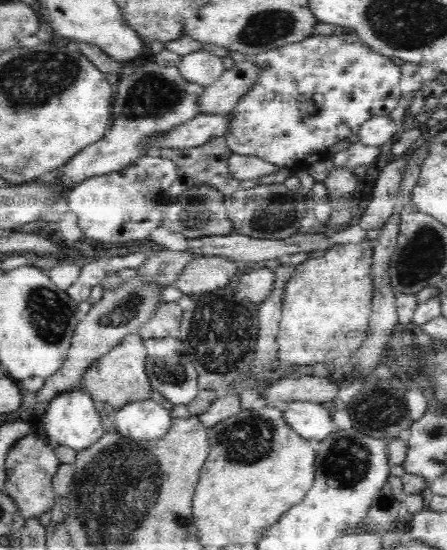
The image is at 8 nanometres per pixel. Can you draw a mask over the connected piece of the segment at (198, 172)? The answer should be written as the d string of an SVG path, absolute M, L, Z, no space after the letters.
M221 136L212 137L202 146L194 146L194 148L156 148L149 151L149 154L172 160L177 166L177 180L172 182L168 190L170 198L176 198L194 186L216 187L226 197L240 191L239 181L229 173L229 156L232 153L226 139Z

